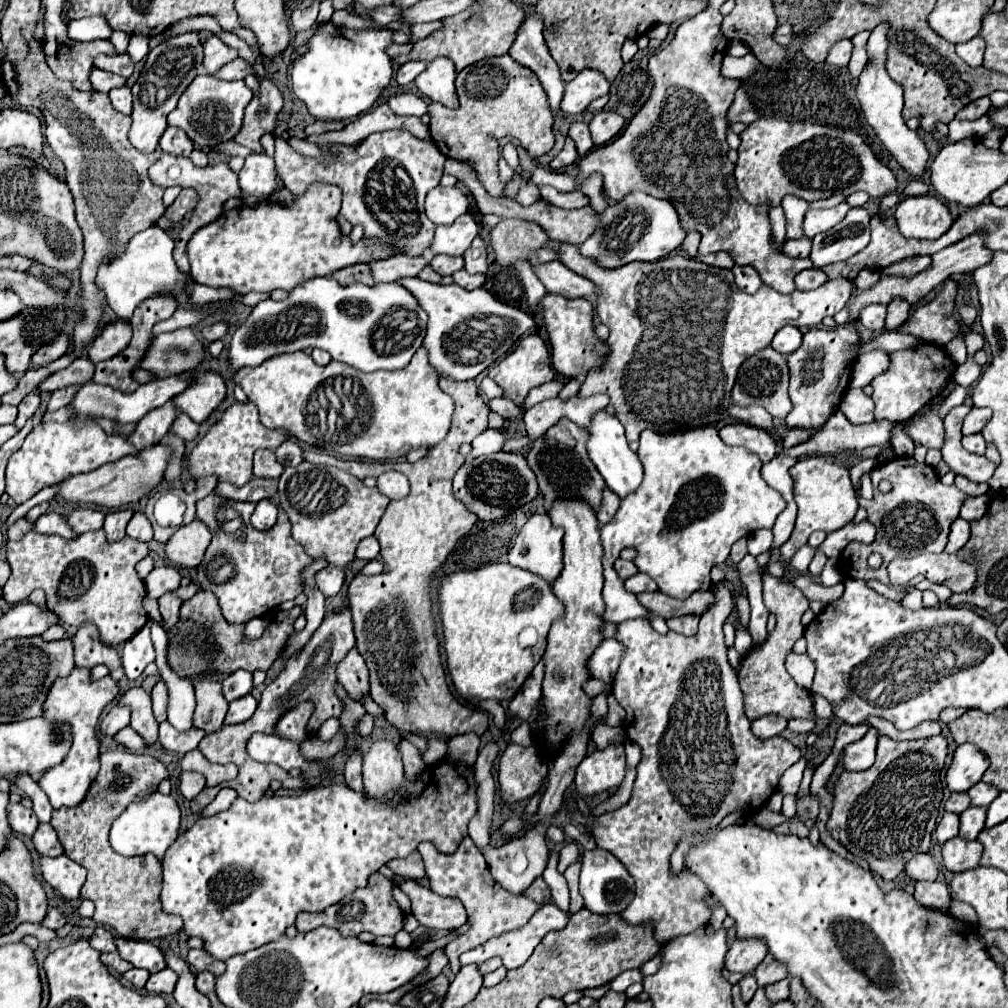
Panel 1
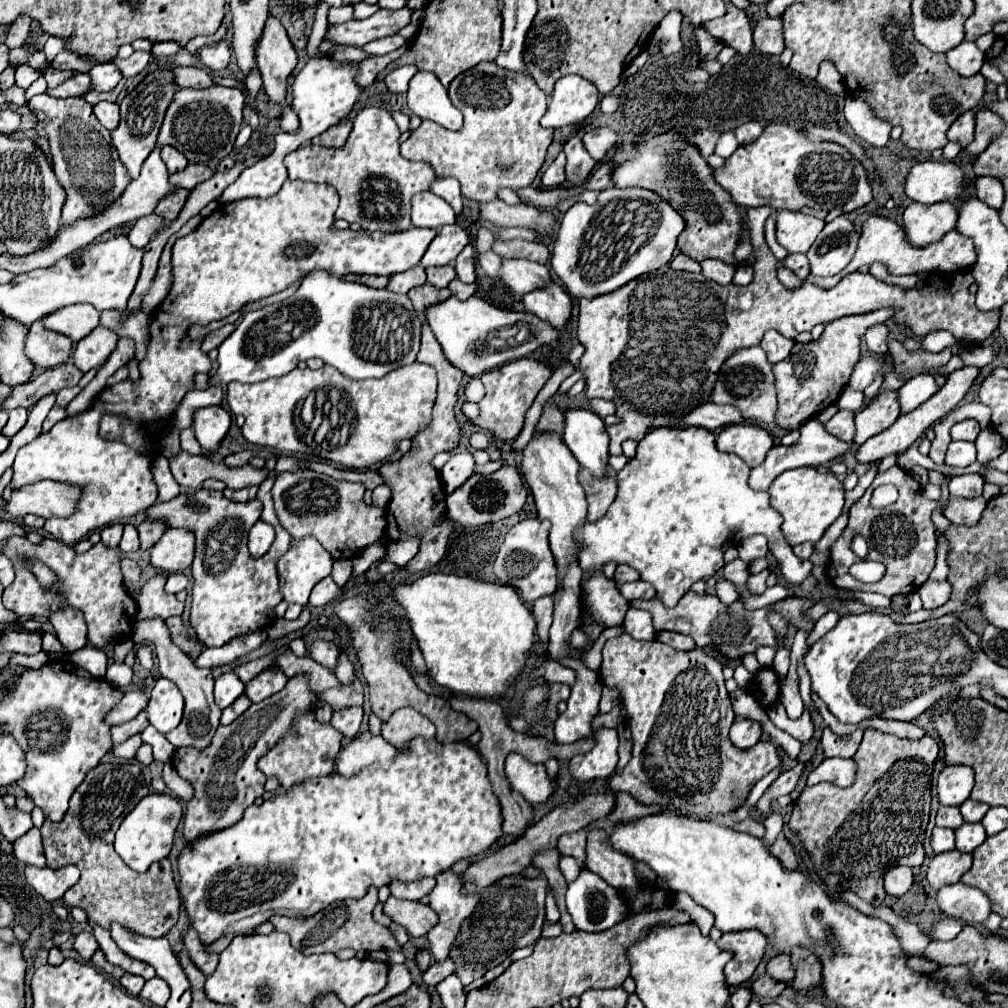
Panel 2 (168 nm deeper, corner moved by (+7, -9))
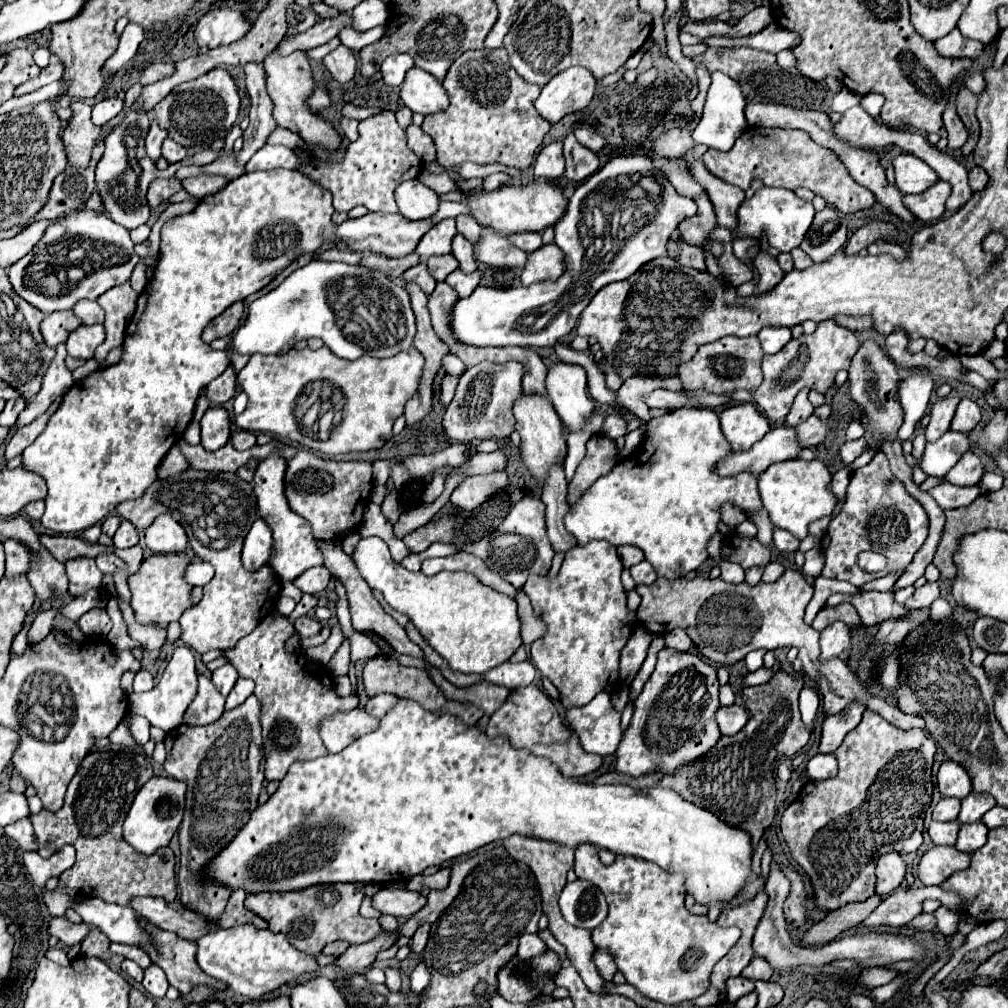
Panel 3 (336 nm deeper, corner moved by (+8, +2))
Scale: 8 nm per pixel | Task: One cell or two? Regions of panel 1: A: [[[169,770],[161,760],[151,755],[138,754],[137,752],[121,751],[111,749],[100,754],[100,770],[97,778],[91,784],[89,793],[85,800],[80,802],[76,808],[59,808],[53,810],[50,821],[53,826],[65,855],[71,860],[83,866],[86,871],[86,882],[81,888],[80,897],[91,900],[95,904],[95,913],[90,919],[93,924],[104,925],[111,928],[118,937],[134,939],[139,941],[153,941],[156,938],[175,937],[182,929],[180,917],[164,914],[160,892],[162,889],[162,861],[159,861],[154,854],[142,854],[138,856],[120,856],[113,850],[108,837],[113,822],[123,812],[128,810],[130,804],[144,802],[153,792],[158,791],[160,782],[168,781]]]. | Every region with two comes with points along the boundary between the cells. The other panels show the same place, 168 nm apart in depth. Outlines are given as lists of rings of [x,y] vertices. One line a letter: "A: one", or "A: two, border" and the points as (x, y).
A: one

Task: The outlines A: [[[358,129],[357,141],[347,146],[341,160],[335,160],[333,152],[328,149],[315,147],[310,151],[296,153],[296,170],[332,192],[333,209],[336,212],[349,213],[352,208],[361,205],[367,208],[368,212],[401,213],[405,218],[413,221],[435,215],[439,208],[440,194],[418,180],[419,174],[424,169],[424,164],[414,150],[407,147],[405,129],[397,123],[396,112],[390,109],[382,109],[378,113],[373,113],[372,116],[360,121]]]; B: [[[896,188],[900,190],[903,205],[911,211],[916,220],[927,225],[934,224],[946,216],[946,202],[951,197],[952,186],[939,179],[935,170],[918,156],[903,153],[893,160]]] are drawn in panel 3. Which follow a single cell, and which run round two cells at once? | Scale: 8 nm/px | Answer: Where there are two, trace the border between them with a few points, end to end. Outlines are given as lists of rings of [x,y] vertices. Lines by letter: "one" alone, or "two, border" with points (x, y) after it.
A: two, border (417, 178), (414, 177), (403, 181), (394, 190), (394, 199), (398, 212)
B: two, border (939, 180), (918, 193), (904, 193), (901, 195)

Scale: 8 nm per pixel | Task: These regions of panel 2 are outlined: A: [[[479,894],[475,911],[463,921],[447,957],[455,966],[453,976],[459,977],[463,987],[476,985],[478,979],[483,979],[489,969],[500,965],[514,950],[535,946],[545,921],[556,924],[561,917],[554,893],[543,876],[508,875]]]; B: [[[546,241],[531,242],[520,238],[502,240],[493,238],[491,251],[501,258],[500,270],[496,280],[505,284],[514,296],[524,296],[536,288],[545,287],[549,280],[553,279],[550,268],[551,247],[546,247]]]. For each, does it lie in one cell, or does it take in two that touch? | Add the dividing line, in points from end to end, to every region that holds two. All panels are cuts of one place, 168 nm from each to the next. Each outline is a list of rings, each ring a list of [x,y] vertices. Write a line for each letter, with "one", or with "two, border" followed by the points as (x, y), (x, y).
A: two, border (549, 890), (545, 894), (543, 905), (545, 920)
B: two, border (501, 258), (519, 258), (549, 263)

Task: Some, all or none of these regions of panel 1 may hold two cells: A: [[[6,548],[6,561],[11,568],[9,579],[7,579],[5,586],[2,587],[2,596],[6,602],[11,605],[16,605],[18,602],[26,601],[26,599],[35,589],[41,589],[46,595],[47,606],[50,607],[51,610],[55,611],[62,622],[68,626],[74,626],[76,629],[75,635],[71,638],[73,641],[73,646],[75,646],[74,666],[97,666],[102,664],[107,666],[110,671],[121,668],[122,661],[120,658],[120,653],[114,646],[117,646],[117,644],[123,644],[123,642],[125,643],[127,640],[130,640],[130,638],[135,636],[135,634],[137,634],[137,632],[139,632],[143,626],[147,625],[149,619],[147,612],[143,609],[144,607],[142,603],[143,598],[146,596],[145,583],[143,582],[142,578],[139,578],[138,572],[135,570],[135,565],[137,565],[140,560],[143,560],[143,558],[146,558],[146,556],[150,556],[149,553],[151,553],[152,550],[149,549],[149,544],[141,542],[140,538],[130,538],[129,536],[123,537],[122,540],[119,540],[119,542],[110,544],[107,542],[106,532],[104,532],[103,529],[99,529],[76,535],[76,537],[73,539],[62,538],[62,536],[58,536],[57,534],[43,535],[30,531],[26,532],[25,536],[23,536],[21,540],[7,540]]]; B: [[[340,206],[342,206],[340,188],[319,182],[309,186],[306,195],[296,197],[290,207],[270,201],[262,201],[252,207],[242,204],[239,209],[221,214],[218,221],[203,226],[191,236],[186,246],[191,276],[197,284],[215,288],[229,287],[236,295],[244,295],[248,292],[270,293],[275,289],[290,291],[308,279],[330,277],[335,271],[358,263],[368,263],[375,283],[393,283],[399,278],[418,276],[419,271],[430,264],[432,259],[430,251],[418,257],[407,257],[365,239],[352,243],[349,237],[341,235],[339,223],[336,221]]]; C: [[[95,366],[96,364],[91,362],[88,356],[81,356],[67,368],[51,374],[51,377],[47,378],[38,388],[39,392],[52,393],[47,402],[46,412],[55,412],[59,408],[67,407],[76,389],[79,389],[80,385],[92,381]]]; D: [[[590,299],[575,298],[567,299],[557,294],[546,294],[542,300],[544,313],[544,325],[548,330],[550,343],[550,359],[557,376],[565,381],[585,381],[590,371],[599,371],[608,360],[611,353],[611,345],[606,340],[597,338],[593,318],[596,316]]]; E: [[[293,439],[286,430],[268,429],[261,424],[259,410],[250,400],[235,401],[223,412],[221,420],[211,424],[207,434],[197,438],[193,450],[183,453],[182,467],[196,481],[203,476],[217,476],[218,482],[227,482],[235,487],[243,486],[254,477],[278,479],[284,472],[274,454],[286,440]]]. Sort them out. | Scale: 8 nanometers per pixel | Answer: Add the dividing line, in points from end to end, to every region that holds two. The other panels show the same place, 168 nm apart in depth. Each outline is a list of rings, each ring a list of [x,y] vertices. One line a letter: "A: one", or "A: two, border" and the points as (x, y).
A: two, border (76, 629), (86, 622), (90, 622), (96, 628), (99, 639), (113, 647)
B: two, border (394, 253), (388, 254), (385, 257), (371, 258), (368, 262)
C: two, border (79, 385), (74, 384), (60, 387), (51, 392)
D: one
E: two, border (274, 452), (269, 449), (260, 448), (253, 455), (252, 474), (254, 476)

